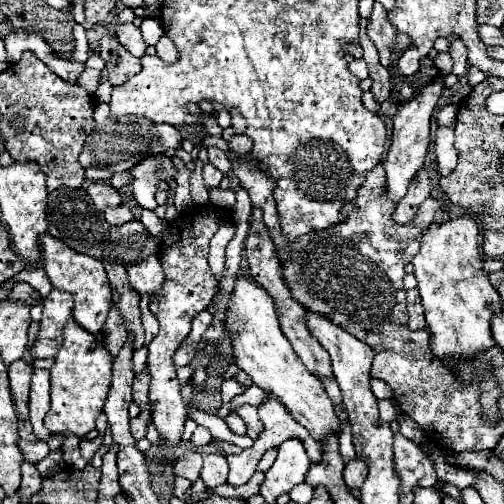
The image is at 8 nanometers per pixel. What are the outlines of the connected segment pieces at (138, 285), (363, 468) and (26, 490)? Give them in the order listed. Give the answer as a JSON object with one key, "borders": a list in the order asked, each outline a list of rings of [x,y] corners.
{"borders":[[[[148,256],[140,264],[132,264],[126,270],[128,270],[132,288],[136,288],[136,292],[140,292],[140,294],[148,292],[152,296],[164,282],[164,270],[156,256]]],[[[354,458],[354,460],[350,460],[350,462],[346,464],[346,468],[344,468],[344,482],[346,482],[346,486],[348,486],[350,490],[360,488],[360,486],[364,484],[366,476],[368,476],[368,466],[364,464],[364,460]]],[[[24,462],[22,464],[22,484],[18,488],[18,494],[22,498],[30,498],[36,490],[40,490],[40,484],[42,484],[42,476],[38,474],[38,470],[32,464]]]]}

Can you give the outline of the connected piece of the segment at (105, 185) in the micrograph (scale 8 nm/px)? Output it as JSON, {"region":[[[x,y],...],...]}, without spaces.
{"region":[[[94,182],[86,188],[86,192],[94,200],[98,210],[106,210],[106,208],[114,208],[122,204],[118,190],[110,182]]]}

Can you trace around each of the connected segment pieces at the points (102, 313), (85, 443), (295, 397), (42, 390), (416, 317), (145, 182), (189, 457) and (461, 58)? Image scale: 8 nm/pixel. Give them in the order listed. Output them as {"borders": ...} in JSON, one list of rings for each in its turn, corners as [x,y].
{"borders":[[[[44,234],[40,238],[42,244],[42,262],[44,262],[44,272],[48,276],[48,280],[58,288],[58,290],[66,290],[74,296],[74,320],[88,330],[94,336],[100,336],[100,332],[104,330],[104,320],[108,316],[108,304],[112,300],[112,292],[110,292],[110,284],[106,278],[106,270],[102,266],[100,260],[88,256],[88,254],[80,254],[76,250],[72,250],[70,246],[66,246],[62,240]]],[[[96,436],[96,438],[84,438],[80,442],[80,452],[86,460],[90,460],[94,456],[94,452],[98,450],[98,446],[102,444],[102,436]]],[[[246,276],[236,278],[224,326],[232,336],[234,360],[238,368],[244,370],[256,386],[278,398],[280,404],[288,410],[288,414],[298,424],[302,424],[314,440],[326,442],[328,436],[340,432],[340,420],[336,416],[332,400],[324,392],[320,380],[314,374],[310,374],[304,368],[304,364],[300,364],[296,352],[288,344],[286,336],[280,332],[272,298],[260,286],[256,286],[252,278]]],[[[34,370],[30,380],[30,422],[34,426],[34,436],[48,442],[52,432],[44,428],[44,414],[50,408],[50,376],[48,370]]],[[[414,288],[414,290],[408,290],[406,294],[408,294],[406,302],[408,302],[408,316],[410,316],[410,320],[408,320],[408,328],[412,328],[412,330],[420,330],[420,328],[426,326],[426,324],[424,324],[424,310],[422,310],[420,294],[418,294],[416,288]]],[[[150,156],[148,160],[140,162],[138,168],[132,168],[130,174],[134,176],[132,188],[134,188],[134,198],[142,208],[154,210],[158,204],[154,200],[156,186],[160,182],[170,182],[174,180],[174,164],[166,156]]],[[[184,450],[178,458],[178,462],[174,464],[174,474],[176,476],[184,476],[190,482],[194,482],[200,476],[202,470],[202,456],[196,450]]],[[[454,38],[452,44],[450,44],[450,54],[452,54],[452,60],[454,60],[454,68],[452,72],[456,76],[462,76],[466,72],[466,44],[460,40],[460,38]]]]}

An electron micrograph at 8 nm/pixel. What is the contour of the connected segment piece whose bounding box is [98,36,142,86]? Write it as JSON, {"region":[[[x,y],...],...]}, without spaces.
{"region":[[[104,36],[98,50],[106,62],[106,70],[110,74],[112,86],[120,86],[128,82],[134,74],[142,70],[140,58],[134,58],[114,36]]]}

